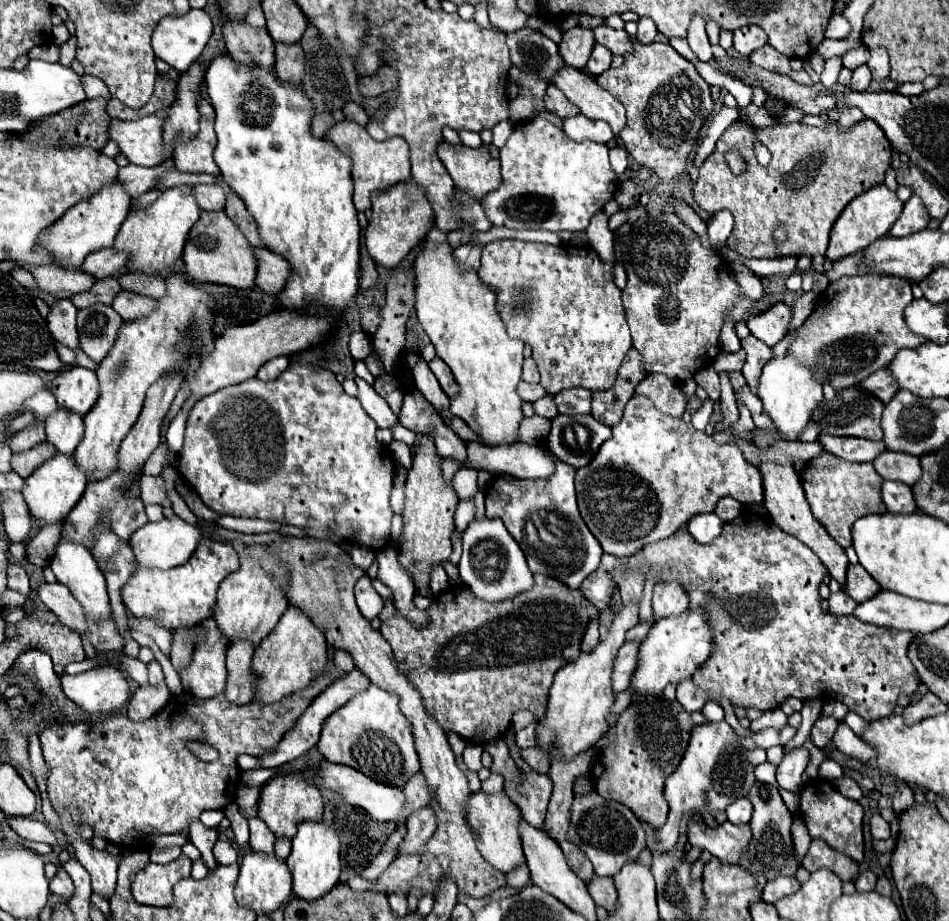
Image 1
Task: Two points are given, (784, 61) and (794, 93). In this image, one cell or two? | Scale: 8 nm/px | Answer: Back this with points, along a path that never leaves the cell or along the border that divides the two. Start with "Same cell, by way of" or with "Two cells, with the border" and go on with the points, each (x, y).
Two cells, with the border (749, 58), (750, 62), (753, 62), (760, 68), (765, 68), (770, 72), (778, 74), (790, 75)

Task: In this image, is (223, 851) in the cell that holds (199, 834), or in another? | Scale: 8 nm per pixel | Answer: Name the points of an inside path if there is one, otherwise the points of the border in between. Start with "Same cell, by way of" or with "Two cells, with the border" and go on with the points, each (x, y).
Two cells, with the border (219, 865), (213, 855), (213, 849), (216, 845), (216, 842), (221, 837)

